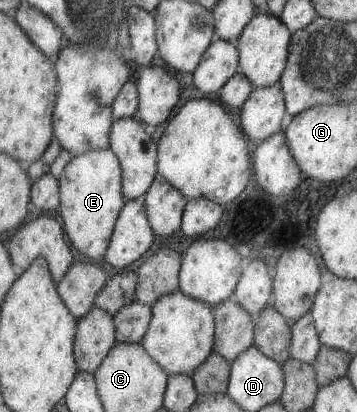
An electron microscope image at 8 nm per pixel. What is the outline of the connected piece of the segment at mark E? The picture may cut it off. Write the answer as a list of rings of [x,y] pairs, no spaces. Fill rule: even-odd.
[[[110,148],[78,154],[65,165],[58,181],[60,182],[59,212],[63,218],[64,231],[79,252],[96,262],[102,261],[117,217],[127,201],[122,191],[122,170],[117,155]]]

